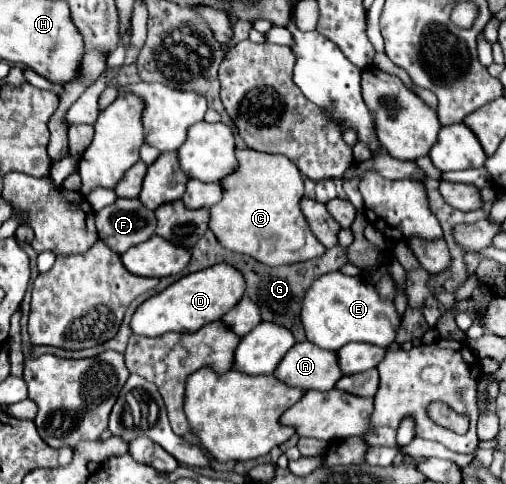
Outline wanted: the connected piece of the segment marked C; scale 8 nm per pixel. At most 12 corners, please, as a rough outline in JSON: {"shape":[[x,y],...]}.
{"shape":[[236,149],[210,231],[268,267],[322,257],[284,155]]}

